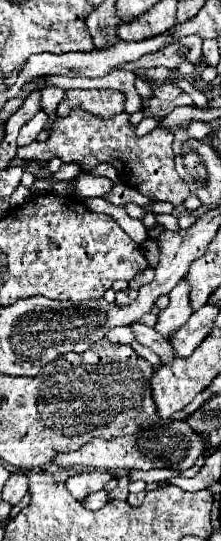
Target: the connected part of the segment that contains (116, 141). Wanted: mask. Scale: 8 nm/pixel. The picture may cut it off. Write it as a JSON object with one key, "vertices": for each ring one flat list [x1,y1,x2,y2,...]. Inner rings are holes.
{"vertices":[[75,110,67,118,55,118,51,126,51,136,45,142,31,142,23,148,17,148,17,158,21,160,43,160,49,162,51,158,61,158,63,162,77,162,83,170,89,170,101,162,109,162,117,168,125,184,137,188,141,194,153,200,165,200,173,206,181,206,189,196,187,184,175,172,173,162,173,132,159,128,143,138,137,138,133,126,129,126,129,114,121,112,119,116,101,120,89,112]]}

